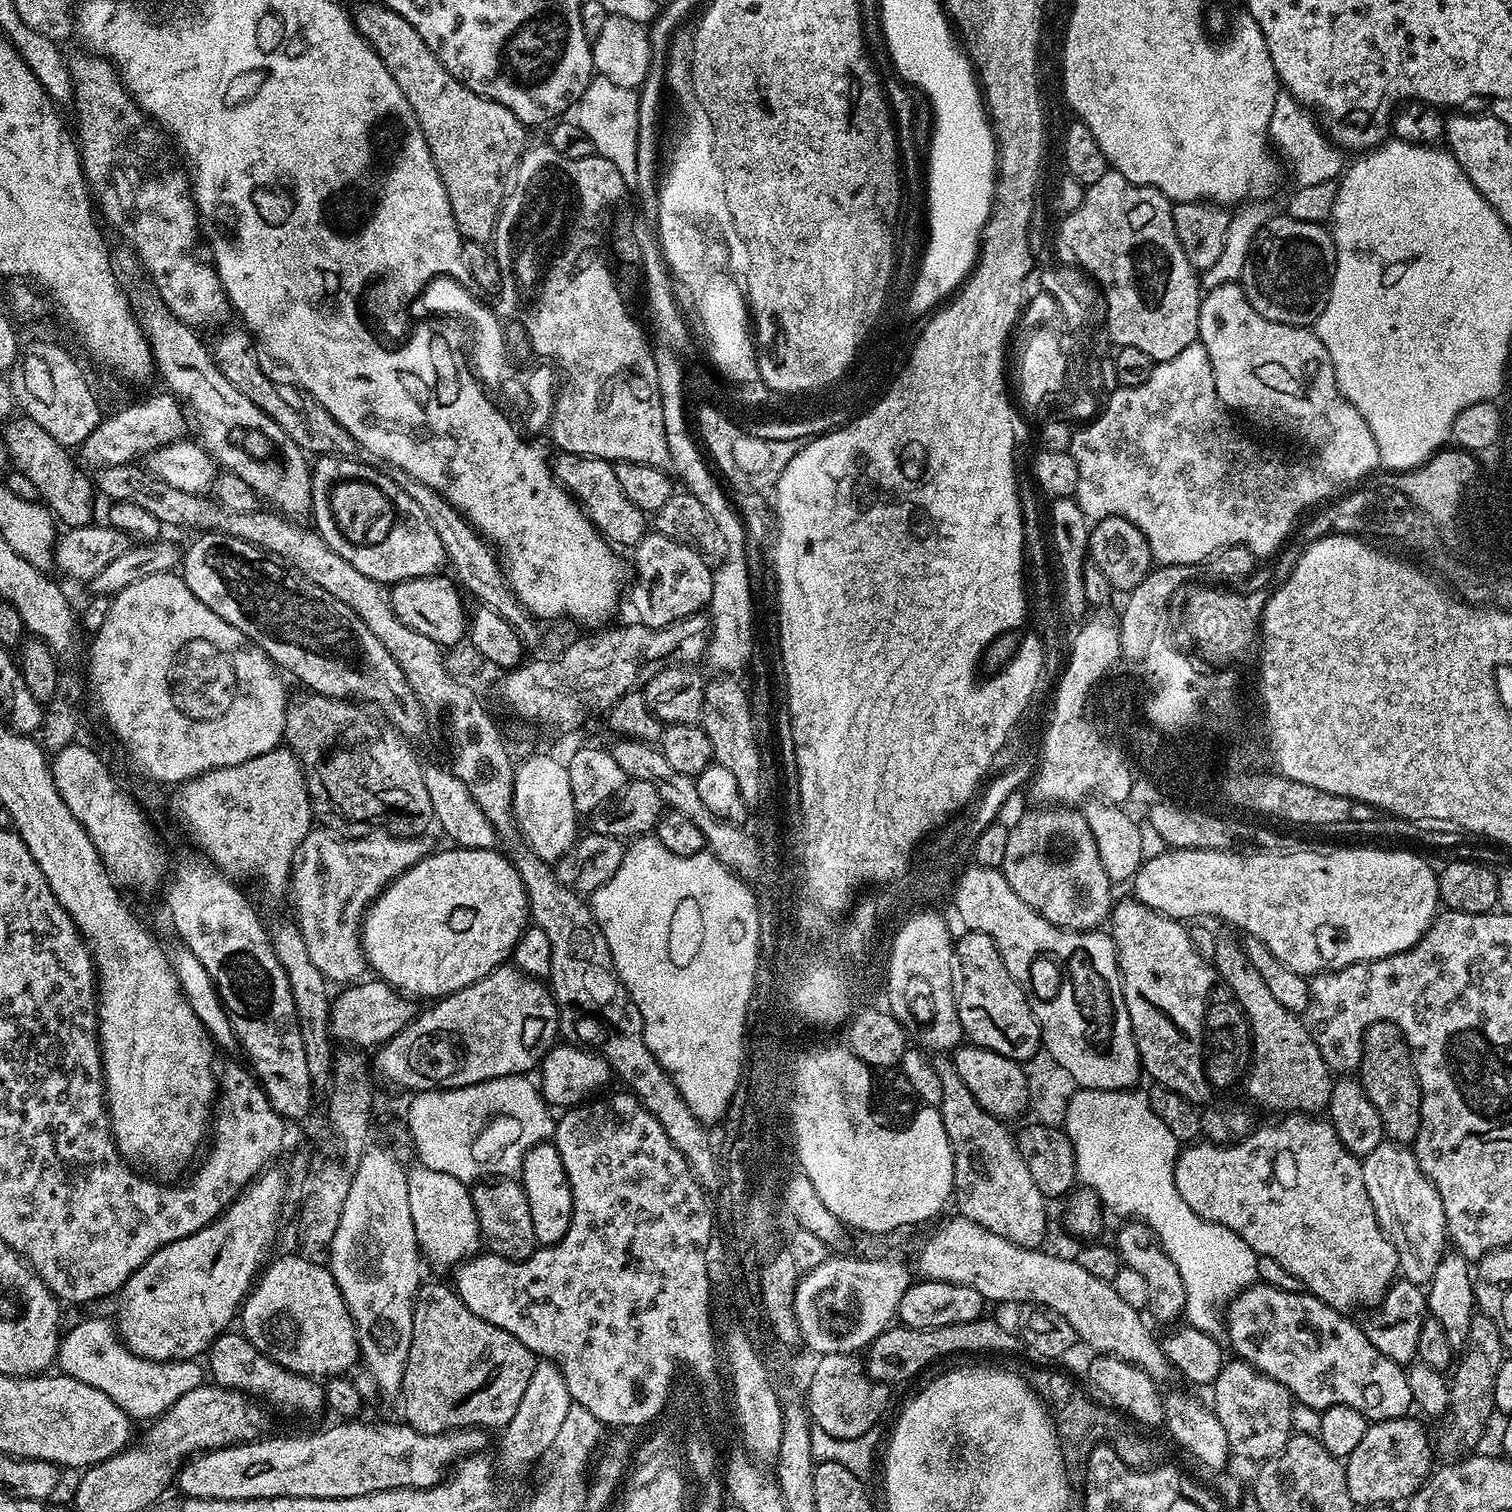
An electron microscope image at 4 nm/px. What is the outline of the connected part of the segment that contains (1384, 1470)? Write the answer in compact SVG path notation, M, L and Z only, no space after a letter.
M1407 1415L1393 1420L1378 1420L1369 1423L1366 1434L1362 1434L1362 1442L1358 1442L1358 1447L1346 1457L1344 1464L1346 1486L1350 1490L1353 1505L1392 1504L1395 1500L1407 1501L1428 1479L1434 1468L1434 1463L1432 1464L1434 1444L1430 1439L1430 1432L1428 1436L1427 1430L1418 1421L1412 1419L1411 1415Z

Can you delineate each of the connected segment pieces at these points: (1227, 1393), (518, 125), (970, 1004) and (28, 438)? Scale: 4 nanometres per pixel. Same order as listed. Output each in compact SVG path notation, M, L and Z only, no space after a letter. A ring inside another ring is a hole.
M1232 1358L1225 1363L1218 1378L1210 1385L1211 1407L1216 1413L1222 1430L1226 1430L1228 1451L1233 1457L1263 1462L1274 1458L1286 1446L1292 1431L1294 1397L1278 1382L1251 1368L1245 1360Z
M387 3L364 4L354 12L354 23L357 32L367 40L368 45L382 58L386 70L398 82L402 94L410 102L416 115L418 126L426 138L426 148L430 150L434 166L440 175L442 186L446 186L446 198L450 202L450 210L454 214L456 229L464 240L473 240L479 244L488 244L496 230L496 219L500 213L500 205L504 203L506 187L504 175L515 169L522 153L525 151L524 132L526 126L506 106L494 102L490 98L480 96L470 90L461 80L449 76L440 65L431 50L424 45L418 30L402 18Z
M971 930L963 933L965 936L955 941L954 944L954 960L958 965L958 991L956 992L956 1009L958 1010L958 1018L964 1027L964 1035L971 1043L977 1044L979 1048L990 1050L994 1054L1002 1054L1011 1060L1019 1060L1021 1062L1028 1062L1028 1059L1035 1054L1036 1051L1041 1051L1042 1041L1040 1038L1040 1023L1036 1021L1036 1015L1032 1012L1032 1007L1028 1001L1028 994L1020 987L1020 983L1010 974L1010 970L1006 970L1006 962L1002 962L1002 958L998 954L998 946L994 946L992 939L981 932L974 932Z
M20 418L17 424L9 423L8 428L4 432L2 437L2 443L8 448L9 458L14 465L16 472L21 472L30 478L31 482L34 482L34 486L37 487L37 494L39 499L43 501L49 512L61 525L68 528L82 527L93 523L94 516L92 516L92 488L94 492L94 484L87 480L82 473L76 469L77 461L71 460L69 449L64 445L59 444L54 438L50 438L50 434L46 434L46 430L42 430L42 426L38 426L38 422L27 418Z

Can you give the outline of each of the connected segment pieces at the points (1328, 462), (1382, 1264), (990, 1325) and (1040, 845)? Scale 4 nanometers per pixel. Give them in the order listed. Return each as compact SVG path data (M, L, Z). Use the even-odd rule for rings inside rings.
M1239 283L1219 284L1203 293L1198 314L1198 340L1208 351L1212 377L1216 382L1216 393L1225 408L1233 413L1245 412L1257 416L1268 428L1281 428L1297 436L1308 448L1316 451L1320 459L1319 471L1324 476L1337 480L1363 481L1381 467L1380 451L1370 434L1370 426L1358 414L1358 410L1340 393L1340 387L1330 362L1326 346L1318 339L1311 327L1290 328L1286 324L1270 322L1250 306Z
M1288 1114L1277 1120L1280 1120L1277 1124L1268 1124L1265 1128L1257 1127L1245 1140L1237 1144L1189 1143L1177 1156L1174 1170L1174 1180L1178 1186L1178 1194L1182 1194L1182 1202L1186 1202L1186 1206L1190 1206L1190 1210L1194 1210L1194 1214L1198 1214L1203 1220L1209 1220L1211 1224L1221 1224L1234 1230L1234 1234L1241 1236L1246 1242L1246 1246L1254 1249L1257 1257L1269 1256L1274 1258L1274 1262L1286 1266L1286 1270L1290 1270L1290 1274L1299 1278L1311 1295L1326 1302L1336 1311L1347 1313L1348 1308L1375 1309L1382 1302L1384 1295L1388 1293L1392 1281L1397 1279L1400 1263L1396 1248L1380 1229L1380 1223L1374 1214L1374 1206L1370 1202L1370 1194L1366 1194L1366 1182L1362 1178L1361 1157L1350 1154L1350 1150L1346 1150L1346 1146L1338 1138L1331 1123L1319 1115Z
M987 1318L937 1328L890 1326L869 1345L866 1352L868 1358L865 1358L864 1365L868 1376L876 1383L895 1386L914 1379L923 1368L930 1367L943 1356L956 1356L959 1352L1012 1352L1016 1344L1018 1348L1018 1336L1013 1329L1011 1332L998 1321Z
M1036 806L1032 808L1020 821L1014 823L1008 830L1006 842L1006 858L1003 873L1006 882L1042 918L1054 922L1060 928L1079 928L1081 930L1096 930L1100 924L1109 919L1114 907L1112 896L1113 881L1109 880L1106 870L1102 866L1100 851L1096 845L1094 834L1088 825L1088 817L1083 811L1072 806Z

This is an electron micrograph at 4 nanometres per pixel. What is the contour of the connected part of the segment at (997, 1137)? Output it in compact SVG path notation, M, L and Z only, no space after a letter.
M933 1055L931 1062L942 1081L942 1098L938 1107L954 1154L954 1204L960 1207L959 1215L990 1230L990 1234L998 1234L1014 1242L1020 1248L1040 1248L1048 1232L1048 1208L1044 1205L1047 1204L1046 1197L1038 1186L1034 1186L1034 1178L1030 1178L1030 1170L1026 1170L1026 1162L1022 1162L1015 1135L1011 1131L1008 1133L1009 1125L1005 1121L996 1119L985 1108L978 1106L974 1094L966 1090L966 1082L958 1078L951 1055Z

